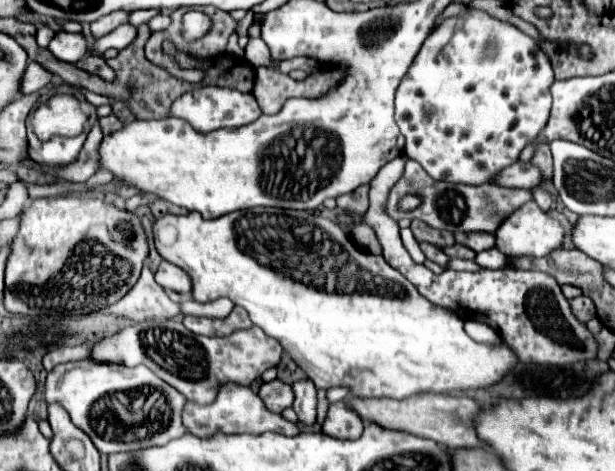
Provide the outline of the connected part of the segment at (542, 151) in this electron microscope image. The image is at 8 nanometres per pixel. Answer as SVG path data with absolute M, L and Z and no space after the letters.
M544 144L544 146L538 146L536 156L532 158L532 162L542 168L543 181L551 182L553 177L553 158L550 146L546 146L546 144Z

